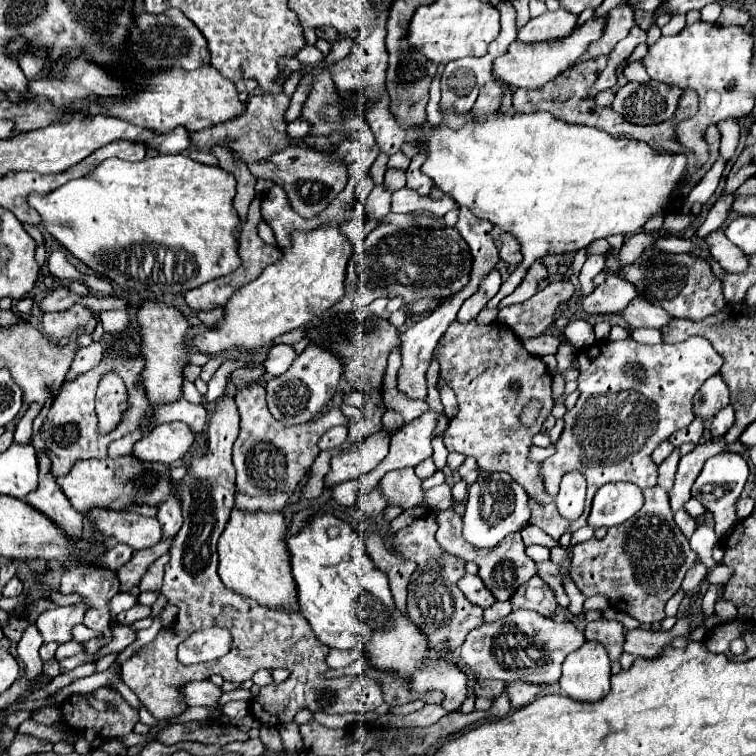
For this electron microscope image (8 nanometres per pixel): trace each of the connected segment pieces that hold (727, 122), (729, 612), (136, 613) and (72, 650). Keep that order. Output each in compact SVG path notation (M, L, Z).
M723 119L717 123L719 131L721 131L721 155L725 157L725 161L729 161L735 153L739 135L741 135L741 127L737 123L737 119Z
M721 595L715 603L715 613L723 619L723 621L733 621L735 619L735 607L731 607L731 603L723 603Z
M138 602L130 610L121 612L119 615L117 615L116 619L120 622L131 624L135 621L149 617L150 614L151 608L149 606L142 605Z
M70 641L59 645L55 653L55 659L60 662L63 659L76 655L77 653L83 652L83 643L77 643L75 641Z

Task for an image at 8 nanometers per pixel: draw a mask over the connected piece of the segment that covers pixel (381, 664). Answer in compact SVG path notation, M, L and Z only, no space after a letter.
M317 511L305 521L305 525L295 535L289 535L285 543L291 557L293 577L299 593L299 613L311 623L311 629L315 631L315 635L321 639L323 645L335 649L353 649L363 645L365 647L363 655L371 661L371 665L379 669L397 669L403 677L411 681L411 687L417 693L439 689L445 693L443 707L449 713L459 709L459 705L467 697L467 679L463 677L463 671L459 671L449 661L449 651L431 653L427 649L427 641L421 635L421 631L395 609L387 575L375 569L373 561L365 551L363 539L355 533L355 529L349 523L341 521L331 513Z

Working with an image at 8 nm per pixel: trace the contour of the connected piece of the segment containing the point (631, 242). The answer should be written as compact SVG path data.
M637 233L629 239L625 239L623 247L621 247L621 265L629 265L629 263L635 263L641 255L641 251L645 247L649 247L653 241L657 239L657 233Z

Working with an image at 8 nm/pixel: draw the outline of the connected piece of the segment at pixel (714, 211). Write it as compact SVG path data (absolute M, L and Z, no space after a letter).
M733 195L720 197L712 208L709 210L708 215L704 223L697 230L697 237L699 239L704 238L709 233L719 229L725 222L728 212L731 210L733 203Z

